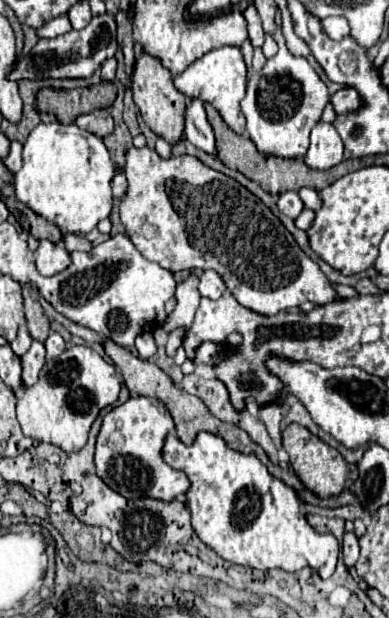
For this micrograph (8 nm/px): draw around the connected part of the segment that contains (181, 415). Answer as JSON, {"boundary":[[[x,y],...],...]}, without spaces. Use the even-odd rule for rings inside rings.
{"boundary":[[[103,339],[103,347],[105,347],[105,353],[111,357],[111,361],[115,363],[115,367],[121,371],[123,381],[125,381],[125,385],[129,387],[129,391],[131,391],[133,395],[155,397],[155,399],[159,399],[159,401],[163,401],[163,403],[167,405],[167,409],[169,409],[169,413],[171,413],[171,417],[173,417],[173,421],[175,421],[175,431],[177,431],[177,435],[179,435],[179,439],[181,439],[183,443],[191,443],[191,441],[193,441],[193,435],[197,435],[197,431],[211,431],[211,433],[215,433],[215,435],[221,435],[221,437],[229,443],[229,447],[233,447],[233,449],[237,449],[237,451],[243,451],[243,453],[253,453],[253,455],[257,455],[257,457],[261,459],[261,463],[267,465],[268,471],[273,476],[281,479],[285,484],[296,490],[296,492],[305,489],[302,482],[294,473],[284,470],[269,461],[269,457],[265,455],[265,451],[263,451],[257,443],[253,443],[251,437],[249,437],[241,427],[237,427],[235,423],[219,421],[219,419],[205,407],[205,403],[201,403],[201,399],[197,399],[195,395],[189,395],[189,393],[185,393],[181,387],[177,387],[177,385],[171,381],[171,377],[169,377],[163,369],[159,369],[155,363],[143,361],[141,357],[133,355],[129,349],[117,345],[117,343],[111,341],[111,339]]]}

